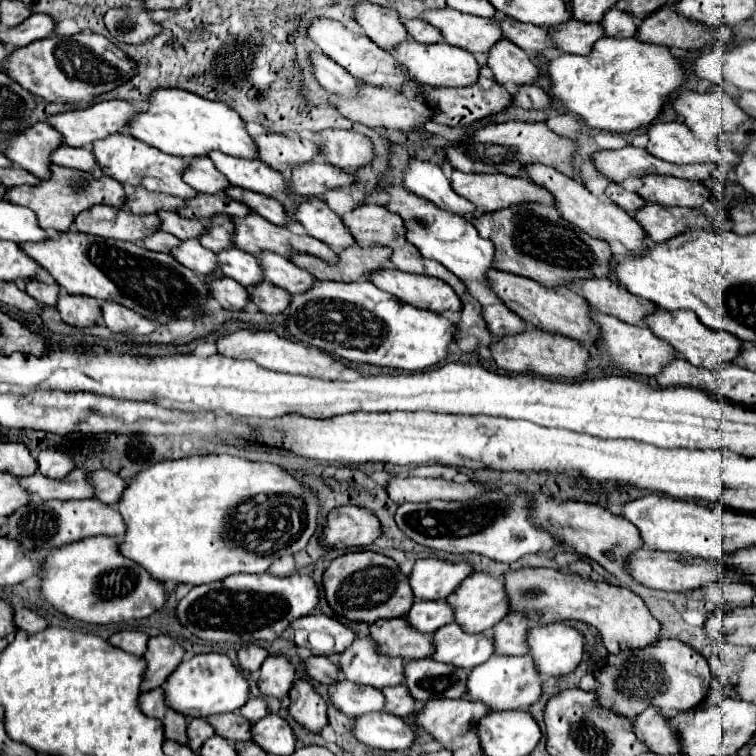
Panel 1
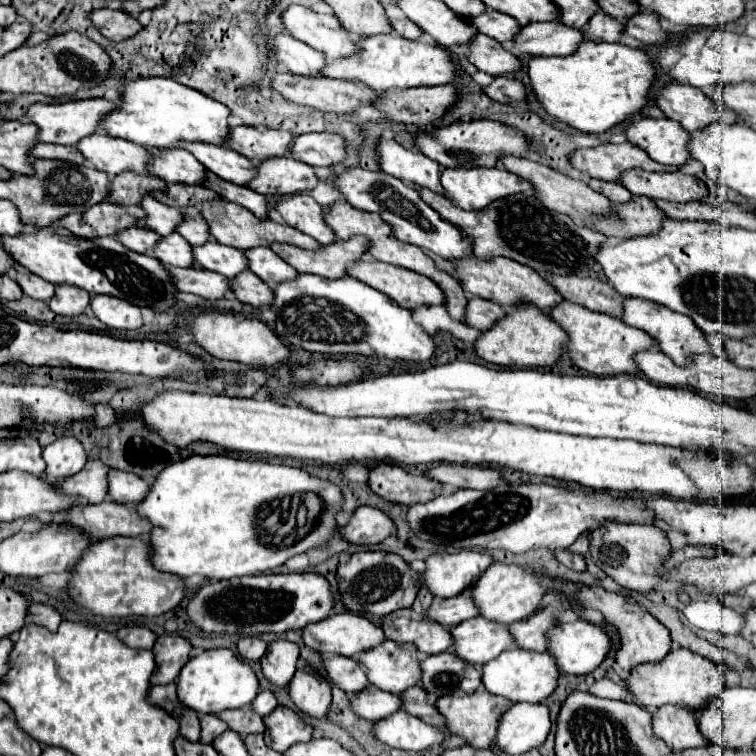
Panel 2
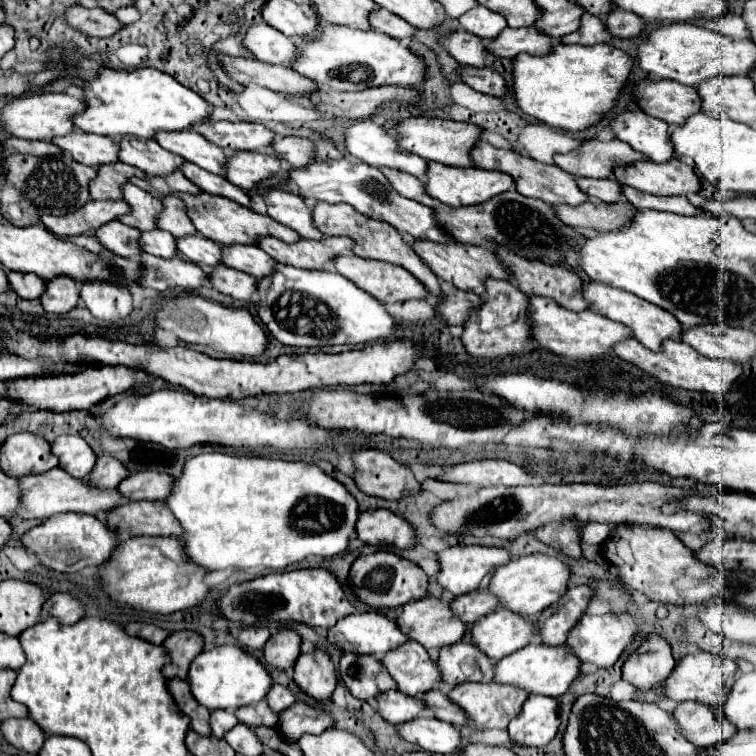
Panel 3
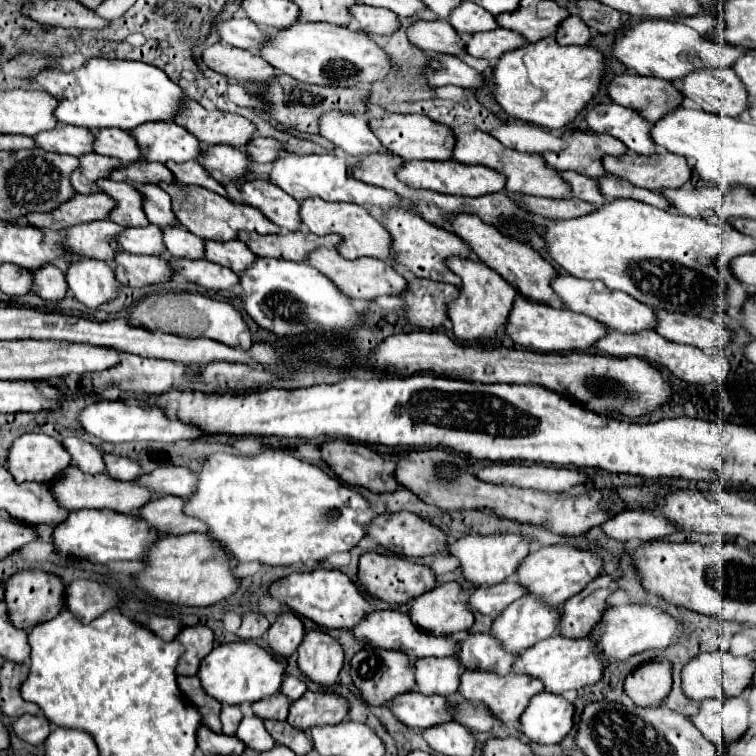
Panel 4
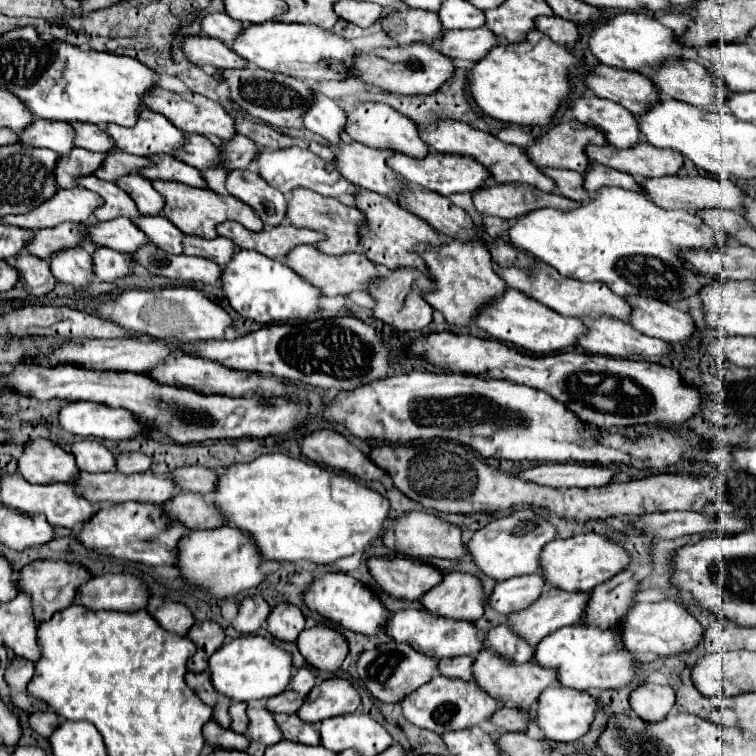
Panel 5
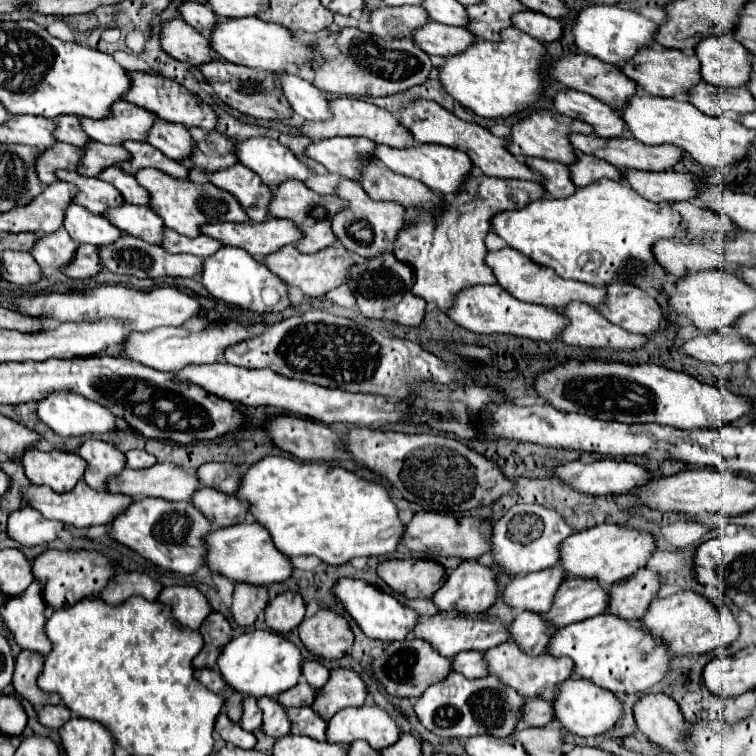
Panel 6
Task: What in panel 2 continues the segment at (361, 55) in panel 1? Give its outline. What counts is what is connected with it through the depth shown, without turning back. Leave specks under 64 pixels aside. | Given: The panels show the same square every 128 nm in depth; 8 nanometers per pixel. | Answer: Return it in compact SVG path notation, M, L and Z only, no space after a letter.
M292 4L282 12L280 18L290 36L306 42L314 50L324 52L330 60L356 52L350 34L332 14L318 14L306 6Z

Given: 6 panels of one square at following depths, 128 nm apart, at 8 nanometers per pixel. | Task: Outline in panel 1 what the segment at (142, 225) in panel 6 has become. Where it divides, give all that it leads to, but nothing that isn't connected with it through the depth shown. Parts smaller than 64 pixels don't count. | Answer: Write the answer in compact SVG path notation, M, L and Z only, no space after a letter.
M224 248L216 254L216 270L222 276L234 278L236 282L240 282L242 286L254 286L258 282L264 280L258 260L238 248Z

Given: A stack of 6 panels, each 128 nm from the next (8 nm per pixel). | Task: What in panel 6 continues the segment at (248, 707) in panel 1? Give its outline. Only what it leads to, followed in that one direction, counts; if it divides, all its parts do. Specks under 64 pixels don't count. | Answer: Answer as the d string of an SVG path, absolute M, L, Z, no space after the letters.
M318 660L304 662L302 664L302 674L308 680L308 684L312 684L314 688L322 688L328 682L328 678L330 678L328 668L322 662L318 662Z

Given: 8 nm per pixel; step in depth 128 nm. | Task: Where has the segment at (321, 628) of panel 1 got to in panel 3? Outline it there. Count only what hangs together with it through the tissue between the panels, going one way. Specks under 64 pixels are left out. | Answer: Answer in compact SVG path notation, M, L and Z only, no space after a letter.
M362 612L346 616L330 628L328 640L342 650L382 656L408 642L408 636L384 612Z

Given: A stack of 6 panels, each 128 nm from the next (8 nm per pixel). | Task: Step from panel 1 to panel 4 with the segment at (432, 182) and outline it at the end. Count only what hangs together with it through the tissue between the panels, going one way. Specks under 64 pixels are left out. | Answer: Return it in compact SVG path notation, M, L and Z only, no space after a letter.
M324 112L318 120L320 136L330 140L334 146L342 148L352 156L362 156L368 152L386 152L380 140L368 128L364 118L356 118L346 112Z

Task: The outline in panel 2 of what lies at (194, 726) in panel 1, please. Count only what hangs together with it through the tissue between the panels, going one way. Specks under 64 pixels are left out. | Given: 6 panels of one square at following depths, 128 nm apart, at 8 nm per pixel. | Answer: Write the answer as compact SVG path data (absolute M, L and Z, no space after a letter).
M202 714L200 722L202 722L200 742L204 744L210 744L216 736L220 736L228 728L228 724L224 724L224 720L220 720L216 714Z

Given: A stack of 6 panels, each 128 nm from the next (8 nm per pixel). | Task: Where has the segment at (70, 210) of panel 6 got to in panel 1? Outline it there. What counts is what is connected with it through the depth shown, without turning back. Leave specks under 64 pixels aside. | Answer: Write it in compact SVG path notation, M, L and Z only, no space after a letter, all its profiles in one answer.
M184 240L180 246L172 248L168 254L172 254L174 260L178 260L186 268L190 268L202 276L208 276L216 270L216 260L214 260L216 254L212 250L202 248L198 240Z

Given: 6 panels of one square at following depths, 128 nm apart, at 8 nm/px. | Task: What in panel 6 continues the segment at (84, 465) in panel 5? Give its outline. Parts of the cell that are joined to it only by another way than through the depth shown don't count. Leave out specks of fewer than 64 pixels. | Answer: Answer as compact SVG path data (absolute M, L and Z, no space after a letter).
M90 438L80 446L78 454L88 462L84 480L94 490L104 490L108 486L108 480L116 478L126 466L124 452L120 452L110 442Z

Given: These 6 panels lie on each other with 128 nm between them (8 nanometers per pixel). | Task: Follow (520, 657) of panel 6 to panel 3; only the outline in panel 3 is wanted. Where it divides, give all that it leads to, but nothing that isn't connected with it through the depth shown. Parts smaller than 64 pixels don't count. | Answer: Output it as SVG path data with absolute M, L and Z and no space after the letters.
M462 682L452 688L448 698L454 700L460 708L464 708L464 712L468 714L468 718L474 722L478 730L486 730L486 728L508 728L510 720L514 720L518 712L522 712L522 704L526 702L528 692L510 684L498 684L498 682L490 682L490 684Z

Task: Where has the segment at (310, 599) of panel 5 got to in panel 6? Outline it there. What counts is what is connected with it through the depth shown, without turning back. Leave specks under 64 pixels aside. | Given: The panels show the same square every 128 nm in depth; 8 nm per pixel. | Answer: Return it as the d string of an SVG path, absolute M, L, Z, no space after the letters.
M342 578L342 580L338 580L338 584L334 588L334 594L344 604L346 612L358 622L362 632L370 638L384 640L384 642L406 640L408 636L412 636L414 626L418 624L418 612L414 608L398 602L394 596L390 596L386 592L380 592L378 588L374 588L372 584L368 584L364 580Z

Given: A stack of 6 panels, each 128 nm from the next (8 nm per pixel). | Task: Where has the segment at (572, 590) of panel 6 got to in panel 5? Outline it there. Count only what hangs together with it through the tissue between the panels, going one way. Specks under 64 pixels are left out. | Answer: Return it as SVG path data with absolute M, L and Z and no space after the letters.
M546 588L536 604L530 604L524 612L512 614L508 624L512 624L512 628L524 636L524 640L536 646L550 632L582 622L588 600L590 592L566 592L560 588L552 588L548 592Z

